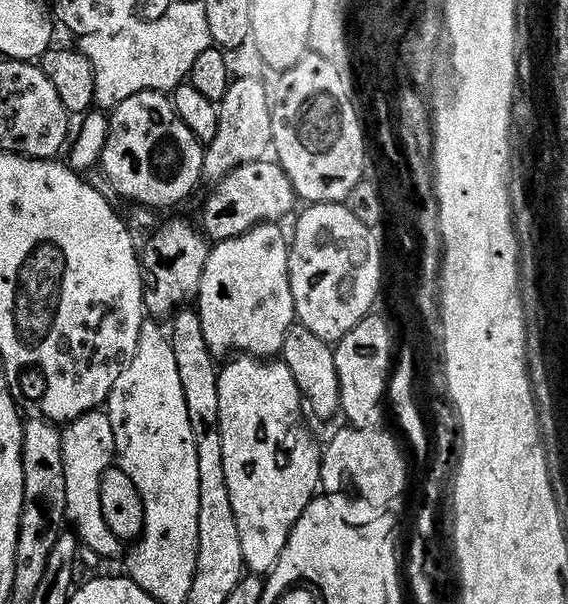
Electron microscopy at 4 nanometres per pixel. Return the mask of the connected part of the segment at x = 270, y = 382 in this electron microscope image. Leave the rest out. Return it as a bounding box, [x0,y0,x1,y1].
[217,356,323,576]

